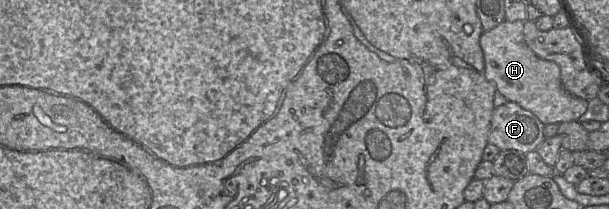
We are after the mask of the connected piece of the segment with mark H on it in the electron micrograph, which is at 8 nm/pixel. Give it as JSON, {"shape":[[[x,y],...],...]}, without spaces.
{"shape":[[[505,20],[482,33],[479,43],[484,56],[486,78],[495,83],[497,91],[508,101],[530,111],[544,125],[579,121],[588,109],[588,101],[571,95],[563,88],[559,66],[536,56],[525,43],[523,26],[523,21]]]}

